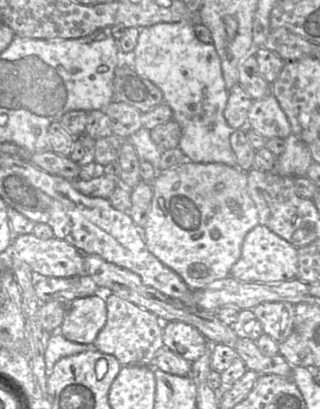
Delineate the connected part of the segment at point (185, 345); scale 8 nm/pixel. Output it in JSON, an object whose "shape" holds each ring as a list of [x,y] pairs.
{"shape":[[[179,321],[163,322],[164,347],[193,363],[209,347],[209,341],[190,324]]]}

